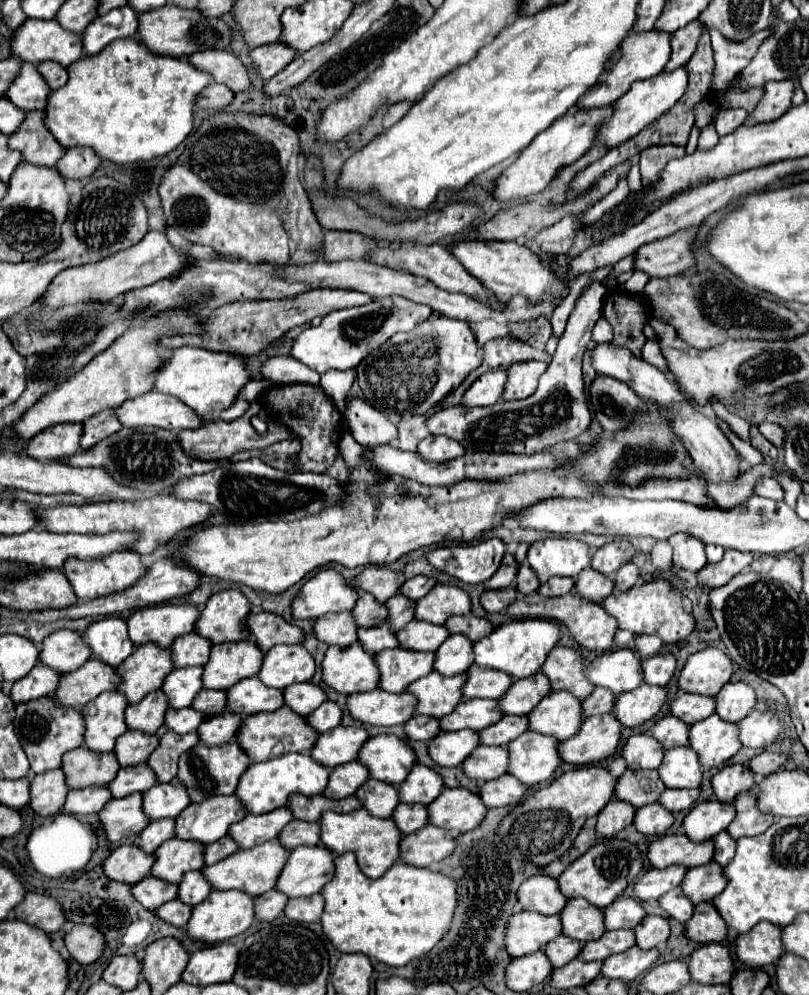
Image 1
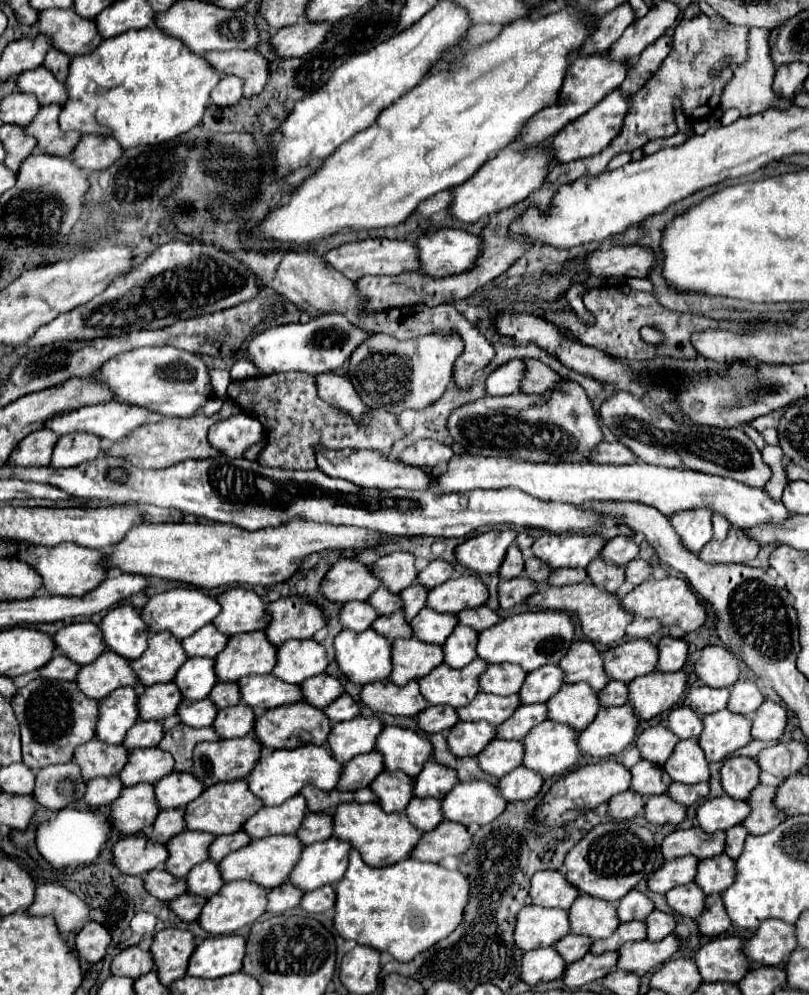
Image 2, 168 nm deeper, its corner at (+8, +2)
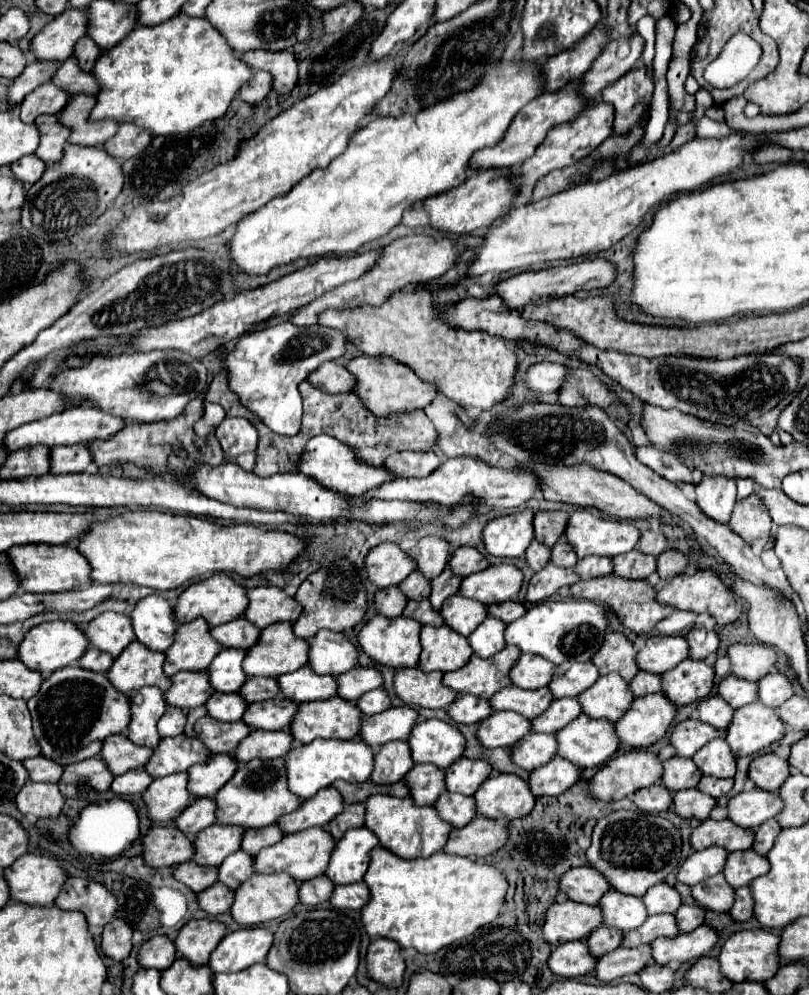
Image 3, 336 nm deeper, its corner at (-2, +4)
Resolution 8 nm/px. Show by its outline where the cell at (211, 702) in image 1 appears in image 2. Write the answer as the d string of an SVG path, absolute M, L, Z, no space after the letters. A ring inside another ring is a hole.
M217 683L213 687L213 693L209 693L209 701L213 701L213 705L217 705L217 709L225 709L229 705L225 703L239 703L241 695L239 695L239 687L237 683Z

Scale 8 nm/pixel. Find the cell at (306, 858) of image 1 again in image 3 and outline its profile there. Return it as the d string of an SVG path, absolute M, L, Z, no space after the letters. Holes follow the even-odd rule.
M365 827L349 829L343 839L337 841L325 875L337 885L363 881L371 859L369 853L377 845L379 839L373 835L373 831L367 831Z

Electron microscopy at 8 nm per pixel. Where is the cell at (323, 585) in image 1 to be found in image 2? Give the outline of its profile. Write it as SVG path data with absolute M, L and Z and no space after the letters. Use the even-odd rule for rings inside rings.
M339 559L321 579L319 593L331 603L365 601L379 585L369 567L355 559Z

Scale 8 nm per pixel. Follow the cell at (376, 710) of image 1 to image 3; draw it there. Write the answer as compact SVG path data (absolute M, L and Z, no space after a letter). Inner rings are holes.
M419 667L399 669L395 675L395 693L411 707L447 709L457 693L443 685L443 671L423 673Z

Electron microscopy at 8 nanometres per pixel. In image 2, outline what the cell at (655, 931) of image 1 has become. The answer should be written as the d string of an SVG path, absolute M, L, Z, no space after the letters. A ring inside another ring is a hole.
M661 911L649 913L645 923L647 923L647 941L661 941L675 929L673 917L667 913L661 913Z

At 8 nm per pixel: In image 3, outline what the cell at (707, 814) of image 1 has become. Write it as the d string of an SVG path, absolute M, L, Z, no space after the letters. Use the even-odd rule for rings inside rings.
M753 789L739 793L729 801L729 819L741 827L757 829L759 823L773 819L783 809L783 799L777 793Z

